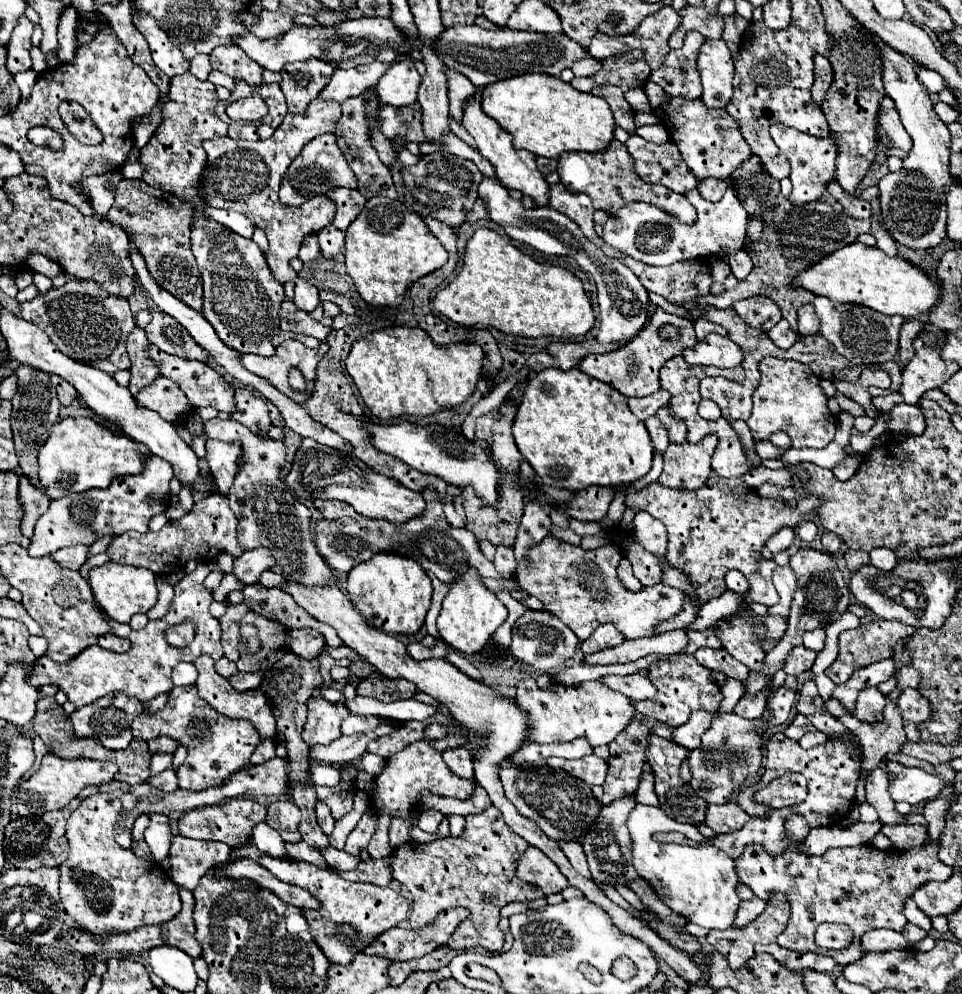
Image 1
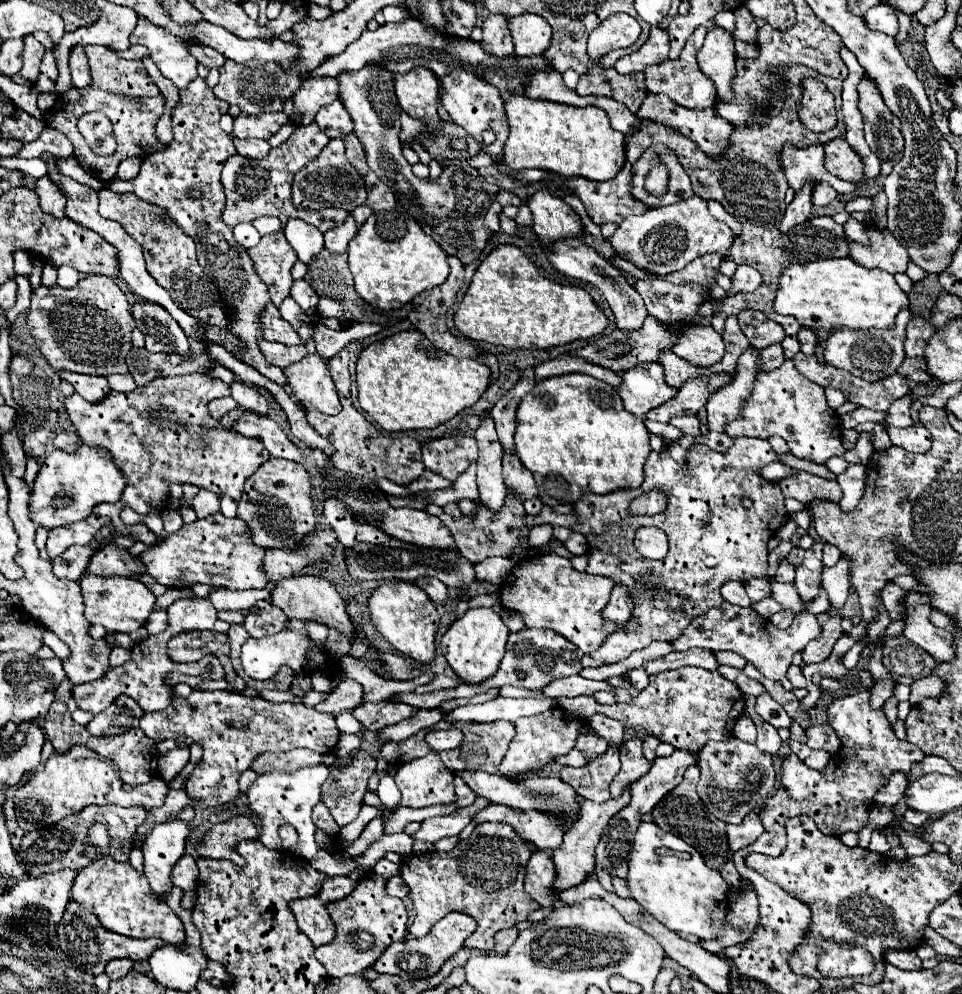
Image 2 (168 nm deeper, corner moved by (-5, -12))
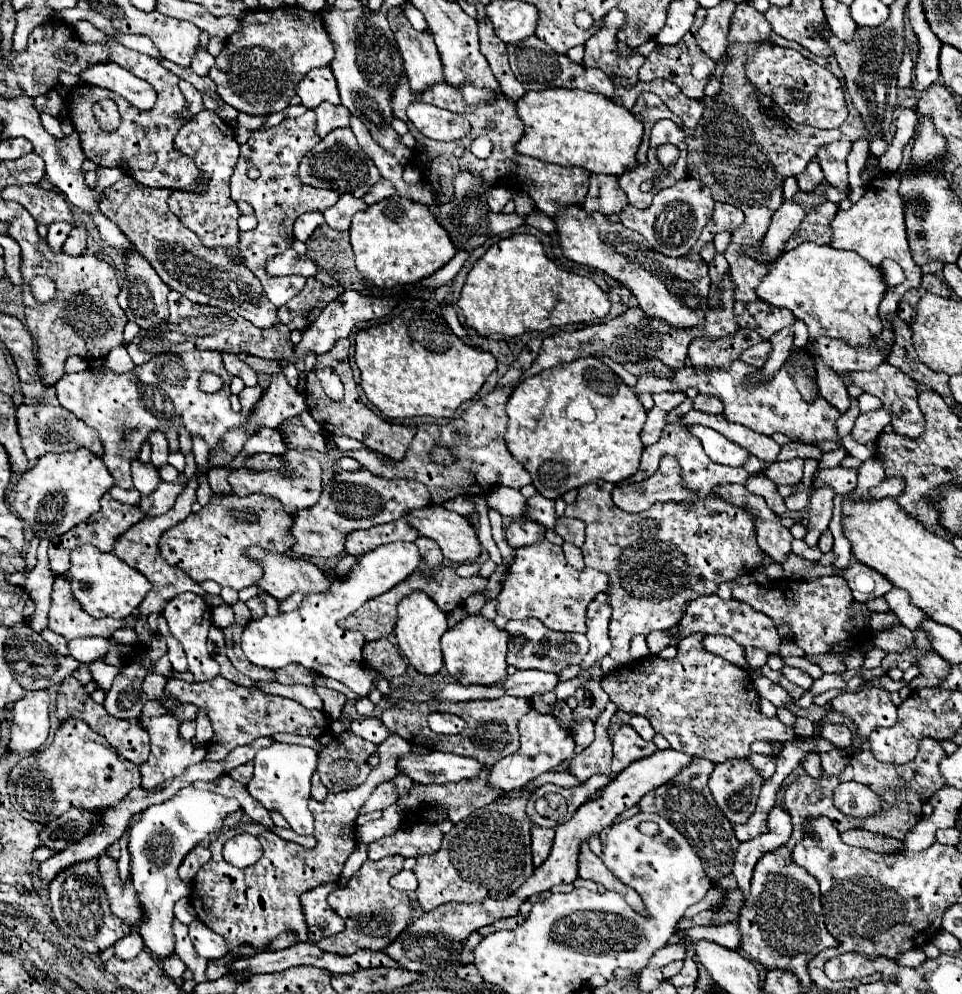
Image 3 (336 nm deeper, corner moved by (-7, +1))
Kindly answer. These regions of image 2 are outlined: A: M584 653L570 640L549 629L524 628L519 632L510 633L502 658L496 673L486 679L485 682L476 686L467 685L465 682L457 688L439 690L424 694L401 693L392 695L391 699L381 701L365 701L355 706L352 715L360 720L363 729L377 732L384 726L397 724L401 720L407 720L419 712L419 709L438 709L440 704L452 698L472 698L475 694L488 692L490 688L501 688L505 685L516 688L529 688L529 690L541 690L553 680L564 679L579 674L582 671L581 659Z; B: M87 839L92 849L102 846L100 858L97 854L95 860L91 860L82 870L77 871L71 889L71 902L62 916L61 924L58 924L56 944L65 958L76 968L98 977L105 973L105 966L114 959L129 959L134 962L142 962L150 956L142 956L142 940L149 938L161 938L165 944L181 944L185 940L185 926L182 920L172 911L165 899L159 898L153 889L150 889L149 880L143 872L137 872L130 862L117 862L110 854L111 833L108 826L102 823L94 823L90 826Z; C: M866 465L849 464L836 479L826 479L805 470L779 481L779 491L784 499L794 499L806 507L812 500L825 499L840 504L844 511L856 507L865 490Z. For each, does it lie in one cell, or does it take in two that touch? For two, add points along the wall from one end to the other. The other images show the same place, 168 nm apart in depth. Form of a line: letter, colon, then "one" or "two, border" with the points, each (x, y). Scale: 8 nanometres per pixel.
A: two, border (390, 699), (402, 701), (419, 708)
B: two, border (71, 901), (90, 910), (105, 929), (134, 938)
C: two, border (835, 479), (842, 492), (839, 502)

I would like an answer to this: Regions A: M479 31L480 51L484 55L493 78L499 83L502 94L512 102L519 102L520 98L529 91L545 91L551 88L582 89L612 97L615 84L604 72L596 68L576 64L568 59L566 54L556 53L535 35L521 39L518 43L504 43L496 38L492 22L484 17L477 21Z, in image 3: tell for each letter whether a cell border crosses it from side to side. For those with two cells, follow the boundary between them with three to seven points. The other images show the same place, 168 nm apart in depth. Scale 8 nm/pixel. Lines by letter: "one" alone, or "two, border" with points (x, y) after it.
A: two, border (506, 44), (509, 68), (519, 84), (527, 91)

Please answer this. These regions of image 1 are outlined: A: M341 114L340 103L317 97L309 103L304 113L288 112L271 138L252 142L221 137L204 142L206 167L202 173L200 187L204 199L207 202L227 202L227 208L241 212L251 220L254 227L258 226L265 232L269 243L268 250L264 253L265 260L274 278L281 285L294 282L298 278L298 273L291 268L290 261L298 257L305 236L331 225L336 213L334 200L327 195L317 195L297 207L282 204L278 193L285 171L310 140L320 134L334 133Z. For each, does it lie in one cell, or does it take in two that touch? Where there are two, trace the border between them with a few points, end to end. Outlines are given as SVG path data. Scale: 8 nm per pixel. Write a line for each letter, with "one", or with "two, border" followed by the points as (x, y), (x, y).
A: one

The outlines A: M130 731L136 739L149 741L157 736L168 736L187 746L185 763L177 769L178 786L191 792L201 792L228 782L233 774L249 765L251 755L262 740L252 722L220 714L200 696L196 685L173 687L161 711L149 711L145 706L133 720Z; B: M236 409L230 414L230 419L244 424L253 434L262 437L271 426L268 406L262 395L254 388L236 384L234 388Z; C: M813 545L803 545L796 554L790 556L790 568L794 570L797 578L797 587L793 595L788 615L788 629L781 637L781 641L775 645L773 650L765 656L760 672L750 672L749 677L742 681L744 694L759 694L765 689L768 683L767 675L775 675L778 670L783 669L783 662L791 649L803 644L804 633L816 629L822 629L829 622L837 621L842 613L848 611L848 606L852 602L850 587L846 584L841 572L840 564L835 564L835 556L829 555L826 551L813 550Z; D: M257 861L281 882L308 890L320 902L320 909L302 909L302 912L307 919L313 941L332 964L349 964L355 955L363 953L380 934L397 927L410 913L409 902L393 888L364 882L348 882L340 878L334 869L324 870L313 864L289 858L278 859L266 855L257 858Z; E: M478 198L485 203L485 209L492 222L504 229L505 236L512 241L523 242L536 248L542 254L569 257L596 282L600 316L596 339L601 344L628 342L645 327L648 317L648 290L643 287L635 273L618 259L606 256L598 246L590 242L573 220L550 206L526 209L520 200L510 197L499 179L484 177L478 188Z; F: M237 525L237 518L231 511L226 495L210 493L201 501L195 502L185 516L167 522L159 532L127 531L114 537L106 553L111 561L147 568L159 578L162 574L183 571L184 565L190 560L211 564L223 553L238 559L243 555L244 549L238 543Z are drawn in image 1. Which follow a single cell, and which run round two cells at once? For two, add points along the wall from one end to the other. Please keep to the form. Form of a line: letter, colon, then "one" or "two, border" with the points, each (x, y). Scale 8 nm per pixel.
A: one
B: one
C: one
D: one
E: one
F: one

